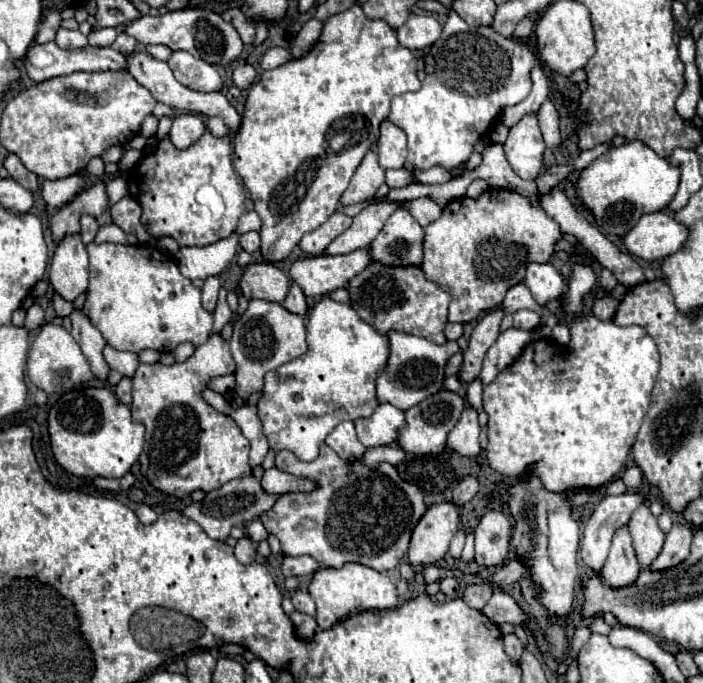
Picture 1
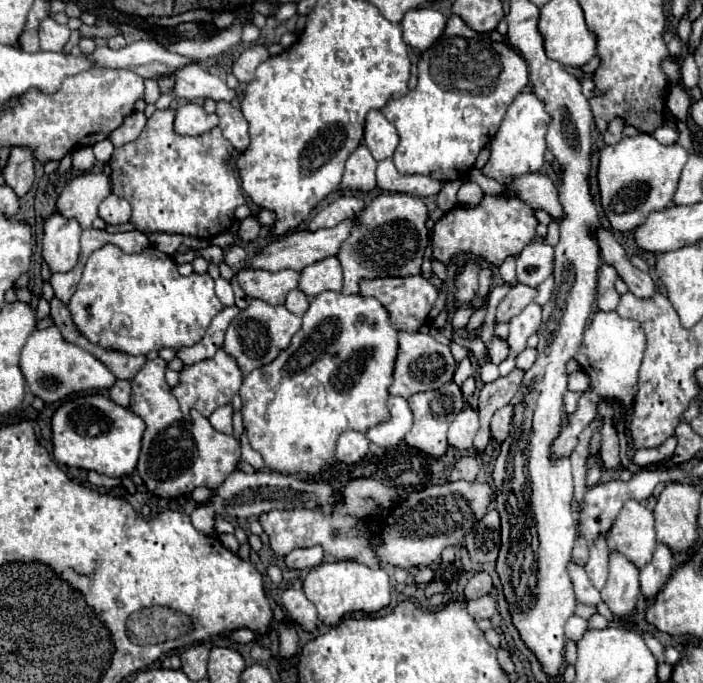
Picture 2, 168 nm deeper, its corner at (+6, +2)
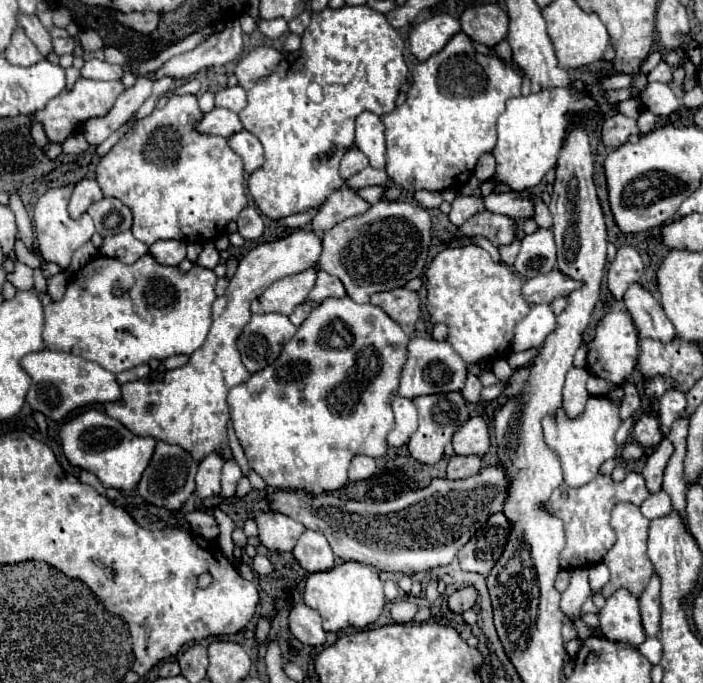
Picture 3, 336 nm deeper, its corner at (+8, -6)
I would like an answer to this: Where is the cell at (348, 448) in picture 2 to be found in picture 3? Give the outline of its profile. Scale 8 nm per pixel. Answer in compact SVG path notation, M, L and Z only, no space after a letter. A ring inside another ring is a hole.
M358 455L356 459L352 459L352 465L350 465L350 479L352 481L358 481L358 479L368 479L372 477L376 471L376 461L372 457L366 457L366 455Z

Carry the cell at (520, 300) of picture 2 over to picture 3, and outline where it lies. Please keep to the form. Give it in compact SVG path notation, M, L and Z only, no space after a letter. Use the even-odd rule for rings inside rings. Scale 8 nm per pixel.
M552 269L550 273L536 275L534 279L528 279L522 287L522 295L532 305L540 305L540 303L550 303L558 297L566 297L578 287L582 287L582 281L570 279L560 269Z

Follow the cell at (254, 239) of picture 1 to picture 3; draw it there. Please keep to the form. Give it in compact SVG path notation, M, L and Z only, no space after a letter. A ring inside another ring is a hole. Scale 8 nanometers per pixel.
M246 205L240 215L238 215L238 233L244 237L244 239L258 239L264 231L264 221L262 221L262 215L258 213L256 207L252 205Z

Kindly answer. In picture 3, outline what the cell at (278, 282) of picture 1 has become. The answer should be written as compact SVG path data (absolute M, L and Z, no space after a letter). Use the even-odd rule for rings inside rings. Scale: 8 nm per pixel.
M310 267L302 273L282 277L274 281L256 301L252 301L252 313L282 313L290 315L292 309L304 301L308 301L308 293L316 283L318 267Z

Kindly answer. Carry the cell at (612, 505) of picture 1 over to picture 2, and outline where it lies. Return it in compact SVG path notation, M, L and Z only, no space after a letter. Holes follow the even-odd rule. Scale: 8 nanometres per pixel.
M600 533L600 537L590 545L590 555L584 569L594 587L602 589L608 571L608 533Z

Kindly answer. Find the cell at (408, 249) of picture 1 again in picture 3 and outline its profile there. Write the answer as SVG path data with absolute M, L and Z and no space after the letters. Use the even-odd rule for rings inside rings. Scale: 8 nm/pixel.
M378 201L366 213L344 219L330 231L322 233L322 253L318 259L318 267L338 277L344 283L348 297L352 297L356 303L368 303L368 299L374 293L404 287L410 279L420 277L426 267L428 245L430 245L430 215L420 205L406 201Z

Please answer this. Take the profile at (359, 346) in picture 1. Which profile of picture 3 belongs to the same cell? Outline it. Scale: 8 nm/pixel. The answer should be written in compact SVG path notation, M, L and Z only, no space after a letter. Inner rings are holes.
M350 297L326 299L298 327L280 357L254 373L246 383L232 387L228 407L232 427L244 449L248 465L268 487L322 495L338 491L348 481L348 467L356 455L386 457L386 435L394 427L392 399L398 391L400 371L408 359L410 337L380 307L356 303Z

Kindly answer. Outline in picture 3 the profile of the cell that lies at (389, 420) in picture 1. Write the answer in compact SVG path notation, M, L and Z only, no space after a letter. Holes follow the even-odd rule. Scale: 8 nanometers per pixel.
M400 395L394 397L392 409L394 409L394 415L396 415L396 427L388 435L388 445L400 447L400 445L408 443L410 435L416 431L418 413L416 413L416 407L414 407L414 401L400 397Z

